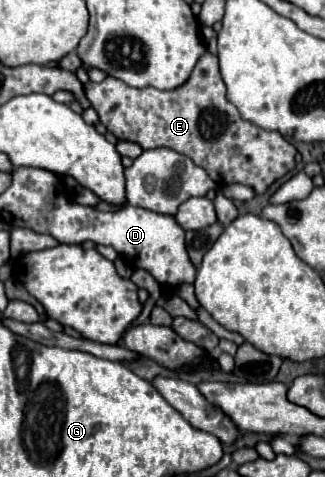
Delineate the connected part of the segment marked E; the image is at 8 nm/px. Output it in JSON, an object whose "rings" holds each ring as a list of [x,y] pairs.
{"rings":[[[204,52],[202,58],[196,62],[190,78],[174,88],[174,90],[156,90],[156,88],[132,88],[126,86],[118,78],[106,76],[102,82],[88,82],[84,84],[84,94],[92,102],[92,108],[98,112],[100,122],[106,126],[108,132],[112,132],[118,140],[128,140],[140,144],[144,150],[150,148],[172,148],[184,156],[188,156],[196,166],[204,168],[208,176],[218,184],[246,184],[252,186],[258,194],[266,192],[272,182],[286,176],[296,166],[296,148],[286,142],[278,132],[262,130],[260,126],[242,120],[236,106],[226,100],[226,86],[220,76],[218,58],[210,52]]]}

